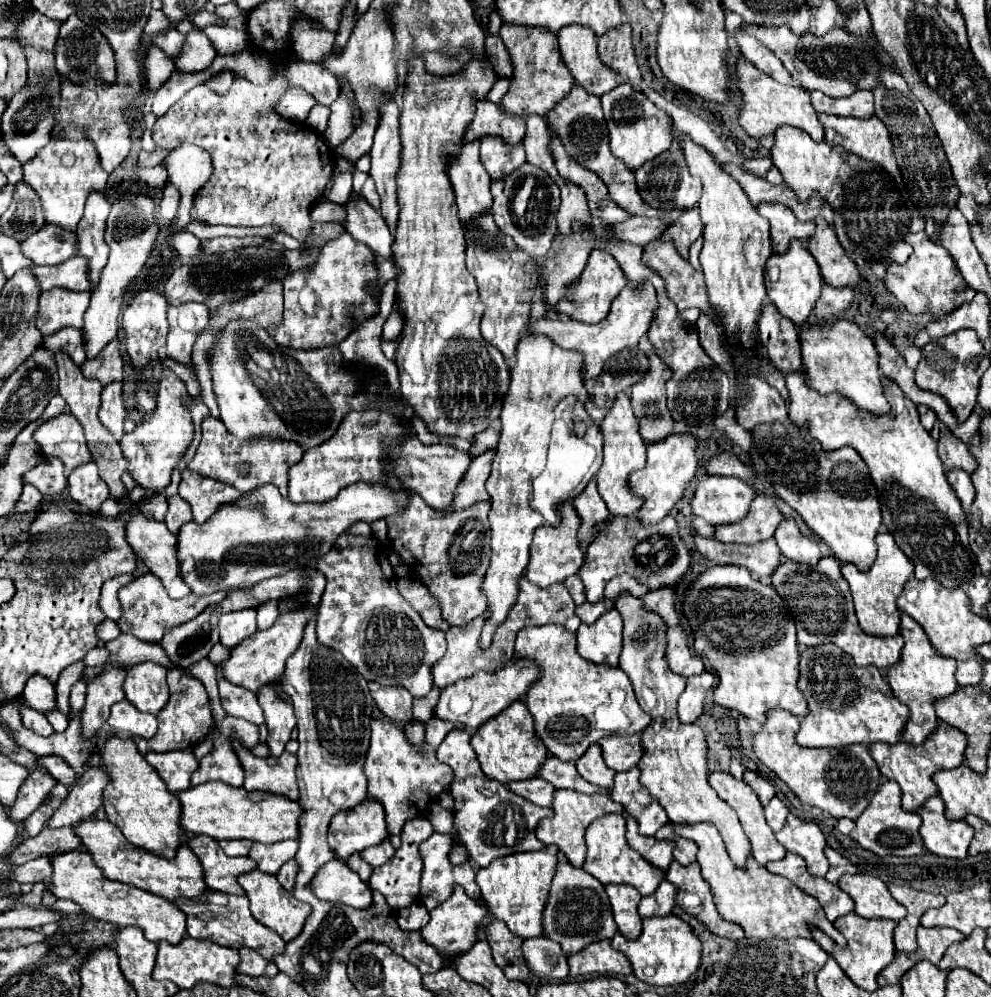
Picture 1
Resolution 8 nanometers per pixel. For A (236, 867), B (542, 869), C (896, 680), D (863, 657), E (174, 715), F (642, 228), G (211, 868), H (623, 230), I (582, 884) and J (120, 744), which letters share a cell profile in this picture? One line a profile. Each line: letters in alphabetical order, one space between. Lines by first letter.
A G
B
C
D
E
F H
I
J

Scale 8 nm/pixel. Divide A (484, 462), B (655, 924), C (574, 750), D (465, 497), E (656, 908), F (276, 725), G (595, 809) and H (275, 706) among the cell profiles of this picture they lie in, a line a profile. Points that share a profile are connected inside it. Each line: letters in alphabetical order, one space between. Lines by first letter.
A D
B
C
E
F H
G

